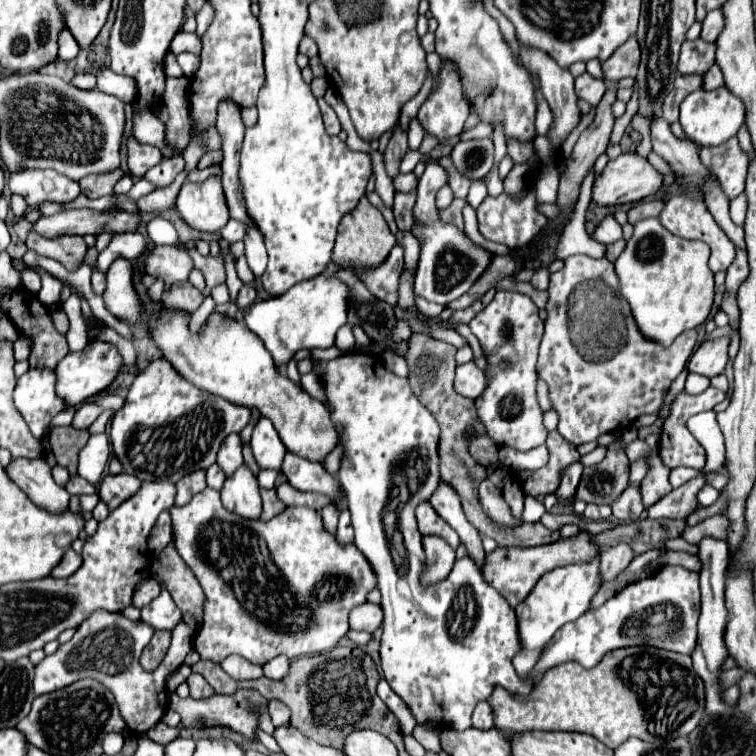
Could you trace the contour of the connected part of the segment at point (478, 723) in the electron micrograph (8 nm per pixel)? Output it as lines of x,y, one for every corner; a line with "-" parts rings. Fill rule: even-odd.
487,702
477,704
477,708
473,712
473,728
481,728
481,730
493,728
493,714
491,714
491,706

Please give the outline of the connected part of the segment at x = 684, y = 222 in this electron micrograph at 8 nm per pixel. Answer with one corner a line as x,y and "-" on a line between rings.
681,194
681,196
673,196
665,202
665,208
659,216
663,228
667,228
671,234
685,238
685,240
701,240
711,248
711,256
709,256
709,268
711,272
719,272
719,270
727,270
727,266
733,262
735,258
735,246
733,242
727,238
727,234
719,228
719,224
715,222
715,218
711,216
711,212
707,210
703,200
697,200
693,196

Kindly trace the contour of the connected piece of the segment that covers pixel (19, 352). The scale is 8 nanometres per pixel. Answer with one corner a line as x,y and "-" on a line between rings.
19,334
19,338
15,340
15,360
27,360
31,354
31,342
27,336

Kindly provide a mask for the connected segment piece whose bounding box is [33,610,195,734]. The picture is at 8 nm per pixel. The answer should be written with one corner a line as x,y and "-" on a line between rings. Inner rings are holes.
103,610
95,612
77,628
75,636
67,644
61,644
55,654
45,656
35,666
35,680
33,680
35,696
55,692
81,678
95,678
99,684
103,684
107,690
113,692
129,730
139,734
147,732
165,714
167,710
165,678
183,664
187,652
193,648
193,636
195,636
195,632
185,622
175,626
171,632
169,652
163,658
161,666
153,672
145,672
139,664
139,656
143,648
149,644
153,632
155,630
151,626
137,626
137,622
127,620
123,614
111,614

